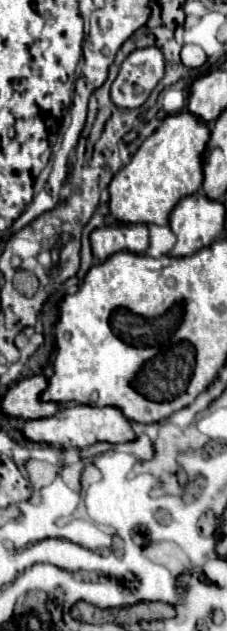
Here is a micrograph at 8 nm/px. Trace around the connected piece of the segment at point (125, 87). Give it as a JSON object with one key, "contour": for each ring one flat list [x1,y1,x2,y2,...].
{"contour":[[156,47,136,49,120,65,120,73,112,83,112,103,118,107,140,107,164,77,164,55]]}

